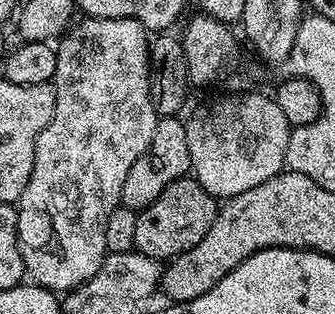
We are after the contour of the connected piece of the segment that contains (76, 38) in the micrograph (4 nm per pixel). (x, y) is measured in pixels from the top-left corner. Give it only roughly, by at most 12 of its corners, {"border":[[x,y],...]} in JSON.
{"border":[[84,17],[16,207],[27,278],[82,286],[158,118],[149,32]]}

